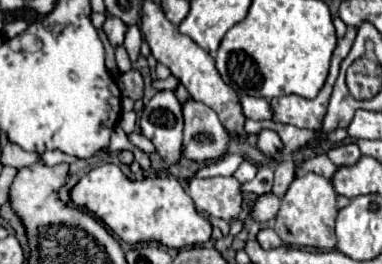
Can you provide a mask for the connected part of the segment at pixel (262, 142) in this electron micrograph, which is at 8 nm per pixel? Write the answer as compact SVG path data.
M263 129L257 133L257 149L265 155L271 155L271 153L277 153L281 149L281 139L275 131L271 129Z

